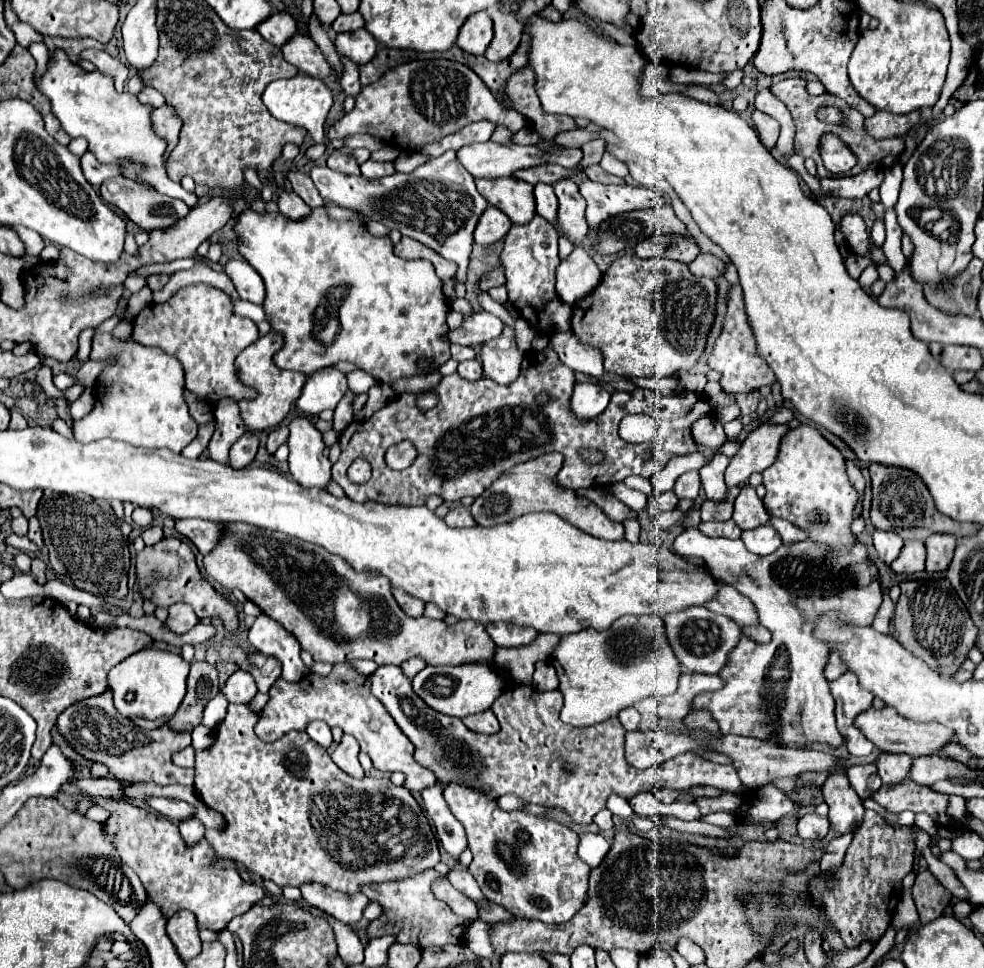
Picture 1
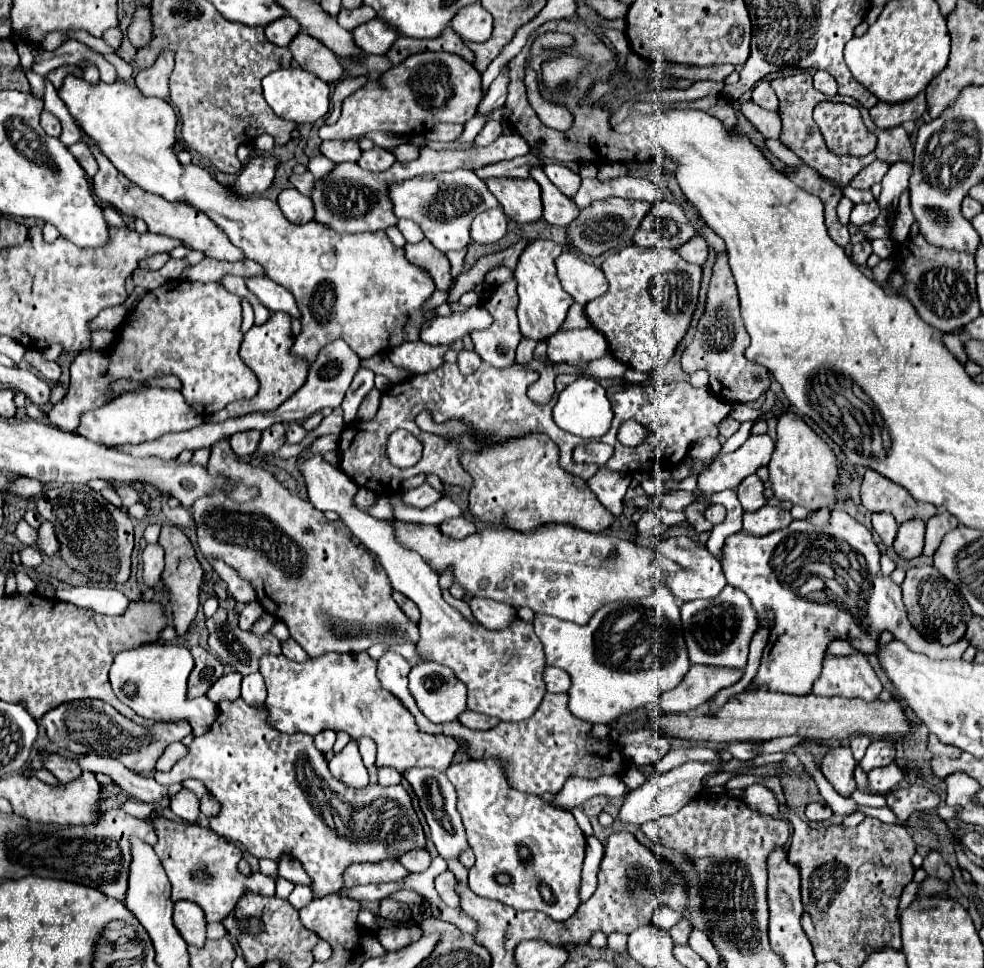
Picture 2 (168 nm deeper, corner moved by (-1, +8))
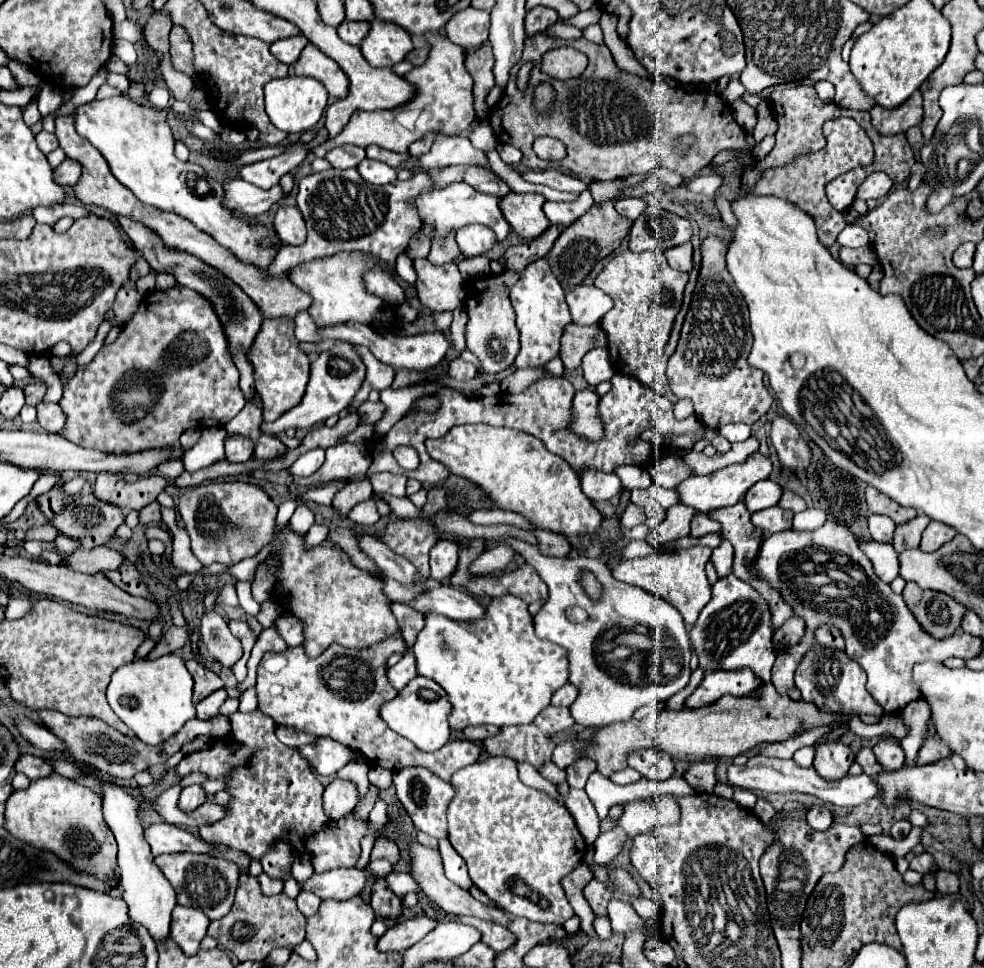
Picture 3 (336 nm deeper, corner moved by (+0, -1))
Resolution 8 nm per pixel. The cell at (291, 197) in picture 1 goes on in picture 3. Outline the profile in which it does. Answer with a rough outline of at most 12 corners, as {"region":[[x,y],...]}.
{"region":[[282,206],[274,228],[284,244],[302,246],[306,224],[296,206]]}

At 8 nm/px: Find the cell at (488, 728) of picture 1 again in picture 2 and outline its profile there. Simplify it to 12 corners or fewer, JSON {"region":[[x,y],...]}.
{"region":[[465,711],[459,721],[469,729],[491,729],[497,719]]}

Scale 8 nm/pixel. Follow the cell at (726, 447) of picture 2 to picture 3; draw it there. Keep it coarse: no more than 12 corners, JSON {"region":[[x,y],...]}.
{"region":[[744,423],[728,424],[718,431],[729,442],[751,436]]}

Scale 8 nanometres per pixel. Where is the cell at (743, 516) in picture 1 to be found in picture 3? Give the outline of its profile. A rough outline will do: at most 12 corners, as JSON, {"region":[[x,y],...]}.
{"region":[[772,480],[756,482],[744,502],[750,512],[778,504],[782,486]]}

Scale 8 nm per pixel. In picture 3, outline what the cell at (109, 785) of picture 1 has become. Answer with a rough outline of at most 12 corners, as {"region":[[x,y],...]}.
{"region":[[22,754],[14,772],[30,780],[52,774],[52,766],[42,758]]}

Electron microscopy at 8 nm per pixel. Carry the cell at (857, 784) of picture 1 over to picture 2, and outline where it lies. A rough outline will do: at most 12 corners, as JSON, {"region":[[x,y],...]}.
{"region":[[873,741],[859,767],[869,773],[895,761],[891,741]]}

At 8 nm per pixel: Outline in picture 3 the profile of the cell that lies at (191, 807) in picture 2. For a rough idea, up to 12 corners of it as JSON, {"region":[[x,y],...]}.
{"region":[[200,784],[186,786],[180,794],[180,810],[192,812],[206,802]]}

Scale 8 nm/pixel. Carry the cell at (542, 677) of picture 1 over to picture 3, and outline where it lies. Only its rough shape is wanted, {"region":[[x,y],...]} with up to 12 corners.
{"region":[[572,684],[552,696],[552,706],[570,706],[578,696]]}

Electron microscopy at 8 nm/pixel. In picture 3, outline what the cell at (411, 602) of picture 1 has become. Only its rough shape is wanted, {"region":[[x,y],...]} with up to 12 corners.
{"region":[[392,604],[400,634],[412,648],[424,618],[406,604]]}

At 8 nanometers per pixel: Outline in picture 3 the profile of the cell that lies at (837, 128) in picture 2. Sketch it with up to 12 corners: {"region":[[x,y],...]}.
{"region":[[852,118],[826,122],[826,148],[764,170],[752,194],[778,196],[832,246],[844,214],[826,184],[874,158]]}

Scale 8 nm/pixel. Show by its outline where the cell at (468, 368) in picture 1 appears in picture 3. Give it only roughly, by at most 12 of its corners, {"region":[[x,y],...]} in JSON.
{"region":[[462,358],[450,362],[448,376],[472,380],[478,368]]}

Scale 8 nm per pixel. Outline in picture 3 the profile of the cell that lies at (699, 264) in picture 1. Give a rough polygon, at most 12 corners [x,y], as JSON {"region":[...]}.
{"region":[[684,242],[662,250],[668,264],[688,272],[692,244]]}

